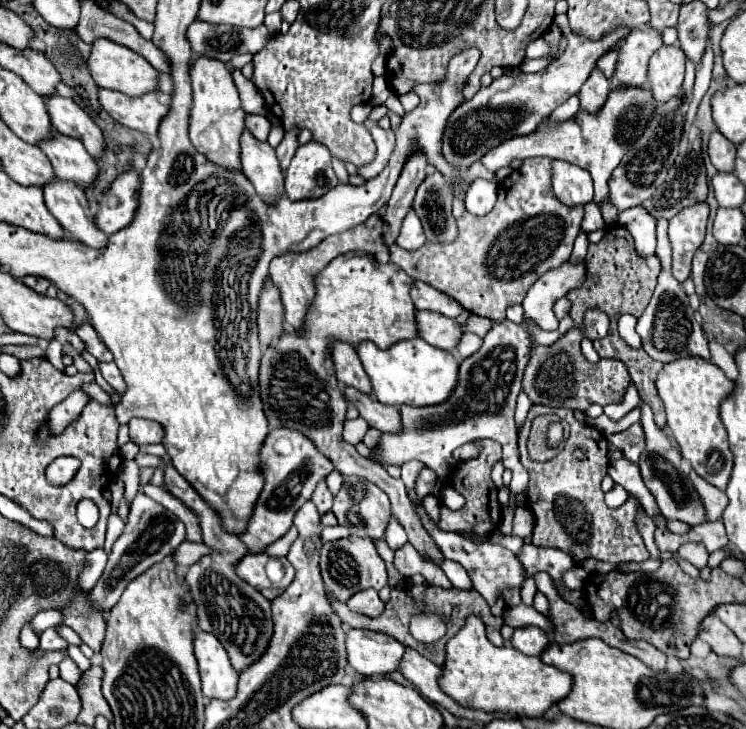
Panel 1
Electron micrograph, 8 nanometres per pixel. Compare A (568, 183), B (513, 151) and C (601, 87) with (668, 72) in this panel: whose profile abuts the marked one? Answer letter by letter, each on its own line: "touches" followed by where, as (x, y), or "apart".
A: apart
B: touches (651, 93)
C: apart

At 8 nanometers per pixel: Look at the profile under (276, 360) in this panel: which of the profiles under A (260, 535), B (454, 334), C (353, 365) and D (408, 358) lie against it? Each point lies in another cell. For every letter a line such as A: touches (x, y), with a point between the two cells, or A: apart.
A: touches (310, 439)
B: touches (416, 323)
C: touches (333, 359)
D: touches (389, 347)

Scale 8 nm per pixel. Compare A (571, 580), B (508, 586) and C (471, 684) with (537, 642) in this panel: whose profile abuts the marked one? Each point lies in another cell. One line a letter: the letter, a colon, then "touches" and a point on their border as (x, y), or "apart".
A: apart
B: apart
C: touches (521, 651)

